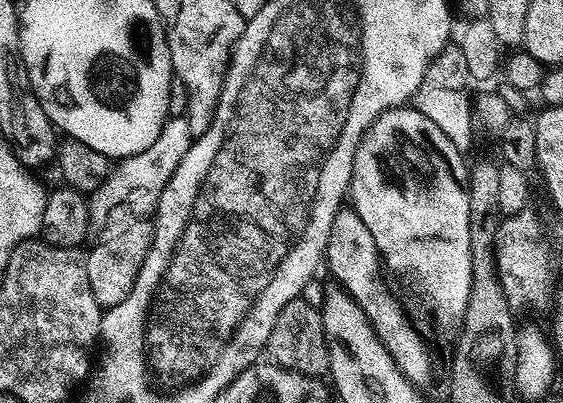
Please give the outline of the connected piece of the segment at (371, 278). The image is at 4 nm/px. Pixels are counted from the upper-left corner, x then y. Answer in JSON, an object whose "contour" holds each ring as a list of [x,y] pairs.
{"contour":[[[342,206],[337,211],[337,217],[331,226],[331,234],[327,238],[324,263],[327,268],[329,264],[330,274],[337,279],[334,281],[359,305],[361,313],[365,315],[397,369],[404,374],[410,384],[421,386],[429,376],[429,352],[425,349],[420,334],[413,329],[412,322],[405,317],[400,302],[389,293],[388,286],[381,281],[383,265],[381,256],[377,253],[375,240],[371,238],[367,226],[363,226],[363,218],[359,218],[359,214],[353,211],[352,207]]]}

